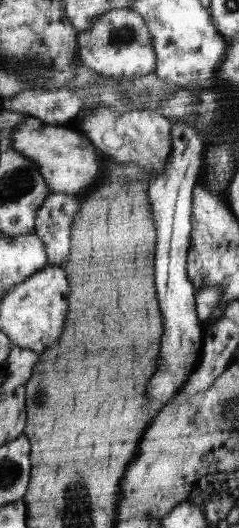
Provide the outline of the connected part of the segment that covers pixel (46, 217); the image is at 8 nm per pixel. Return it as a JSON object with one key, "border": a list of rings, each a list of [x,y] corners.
{"border":[[[52,192],[39,210],[35,232],[47,246],[50,266],[59,266],[70,255],[72,221],[80,211],[80,203],[76,196]]]}

